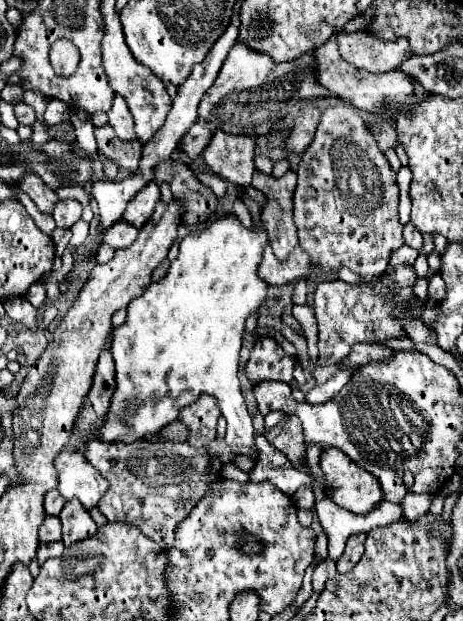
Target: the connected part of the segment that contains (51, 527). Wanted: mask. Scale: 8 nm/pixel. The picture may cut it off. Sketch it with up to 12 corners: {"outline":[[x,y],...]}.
{"outline":[[45,517],[41,543],[61,541],[59,517]]}

